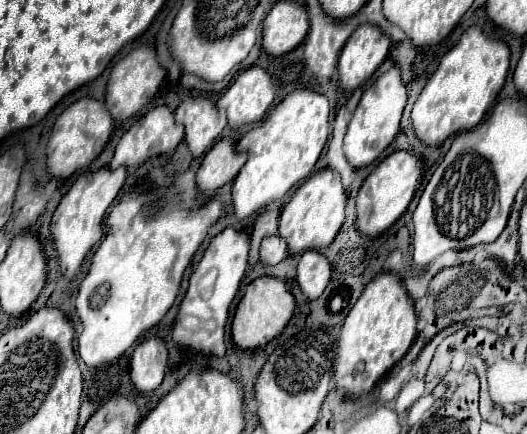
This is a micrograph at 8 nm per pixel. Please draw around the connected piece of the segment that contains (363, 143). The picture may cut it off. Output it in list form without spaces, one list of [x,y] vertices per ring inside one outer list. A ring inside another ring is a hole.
[[[392,67],[388,73],[380,75],[362,95],[358,109],[352,115],[352,121],[348,125],[348,133],[344,137],[344,153],[348,163],[354,169],[366,167],[372,161],[376,161],[382,151],[394,141],[394,137],[400,131],[400,119],[406,105],[406,87],[400,79],[398,67]]]

